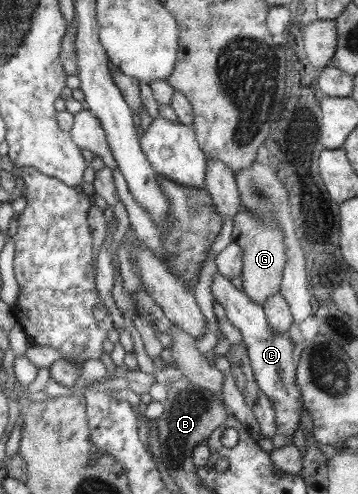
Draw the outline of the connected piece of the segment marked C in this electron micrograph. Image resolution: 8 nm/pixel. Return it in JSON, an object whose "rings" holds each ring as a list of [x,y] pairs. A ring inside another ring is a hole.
{"rings":[[[219,272],[214,273],[211,288],[215,301],[224,307],[226,317],[243,335],[256,383],[260,391],[263,391],[270,398],[276,412],[277,432],[272,437],[273,445],[276,448],[284,447],[288,441],[292,441],[295,429],[300,427],[299,423],[304,409],[303,397],[297,386],[297,366],[294,365],[294,357],[292,356],[295,345],[288,335],[275,335],[268,325],[263,306],[250,301],[244,291],[237,289],[229,279],[223,277]]]}

